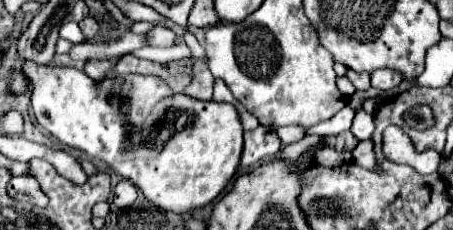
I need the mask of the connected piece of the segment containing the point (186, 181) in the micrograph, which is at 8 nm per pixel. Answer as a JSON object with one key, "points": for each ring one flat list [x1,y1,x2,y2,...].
{"points":[[37,62,23,64,25,74,33,74,33,96,31,106,37,122,49,130,59,142,83,150,87,154,95,154,97,158,107,160,107,156,121,156,129,160,117,166,123,178,131,180,141,192,161,210,169,210,175,214,187,214,195,208,207,206,213,198,221,194,221,190,229,184,231,176,237,170,239,156,243,150,243,124,239,120,239,112,233,104,215,102,215,100,197,100,187,94,175,94,165,80,159,76,141,76,127,74,117,78,105,78,101,82,93,82,93,88,87,88,87,74,75,68,47,68]]}

